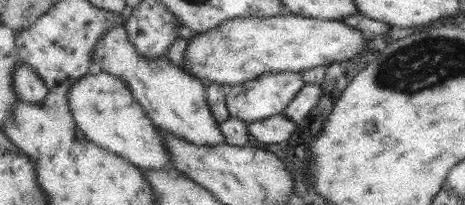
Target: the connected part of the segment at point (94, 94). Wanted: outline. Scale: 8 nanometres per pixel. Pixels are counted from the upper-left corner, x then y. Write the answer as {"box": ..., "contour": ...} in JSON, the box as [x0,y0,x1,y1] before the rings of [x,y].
{"box":[68,70,174,169],"contour":[[[94,70],[81,76],[68,89],[68,104],[75,125],[90,142],[124,157],[140,169],[174,169],[158,127],[134,100],[131,90],[119,77]]]}

